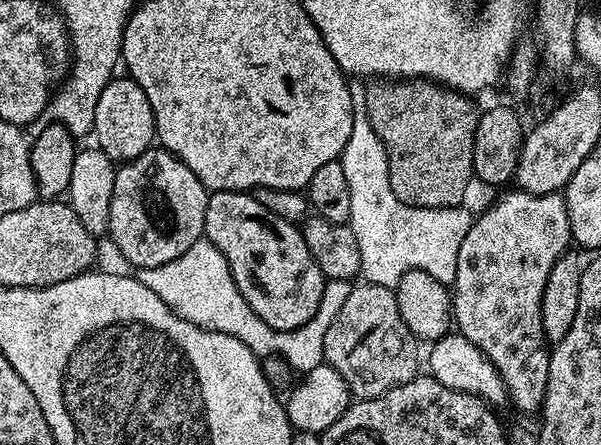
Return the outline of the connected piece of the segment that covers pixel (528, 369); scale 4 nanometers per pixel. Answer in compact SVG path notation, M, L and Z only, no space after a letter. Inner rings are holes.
M512 189L509 195L504 195L500 203L493 205L489 211L477 214L473 218L466 237L462 237L462 245L458 249L458 269L454 281L450 284L452 315L454 316L454 327L459 334L464 335L466 341L472 342L493 363L494 369L501 375L505 388L508 391L508 398L511 406L516 406L520 411L539 412L544 394L546 393L546 377L548 376L548 357L550 354L549 344L542 333L542 289L546 289L546 277L550 277L550 269L554 269L554 261L558 261L565 251L569 250L572 243L570 233L570 217L566 209L566 201L563 194L535 195L526 193L519 189Z

